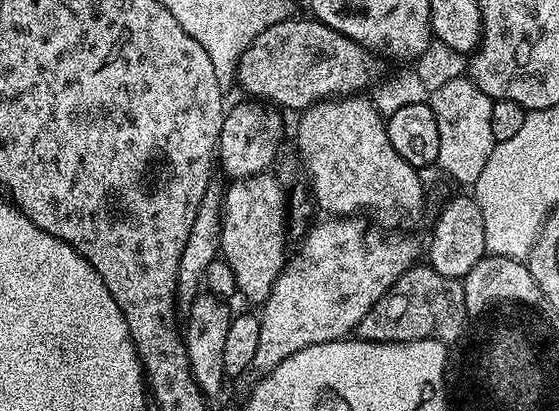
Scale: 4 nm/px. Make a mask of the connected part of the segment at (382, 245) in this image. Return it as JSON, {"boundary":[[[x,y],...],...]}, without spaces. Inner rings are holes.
{"boundary":[[[358,215],[323,219],[327,220],[320,224],[312,223],[306,229],[299,253],[296,256],[294,253],[284,263],[283,273],[279,275],[277,282],[273,282],[269,298],[261,305],[261,342],[251,363],[251,368],[259,371],[259,374],[272,372],[282,360],[295,354],[297,350],[350,337],[358,329],[361,318],[369,314],[377,298],[381,298],[381,294],[385,294],[385,290],[389,290],[389,286],[393,286],[393,282],[397,282],[397,278],[405,274],[407,267],[420,259],[419,244],[411,236],[382,236],[377,229],[370,228],[363,221],[366,219]]]}

